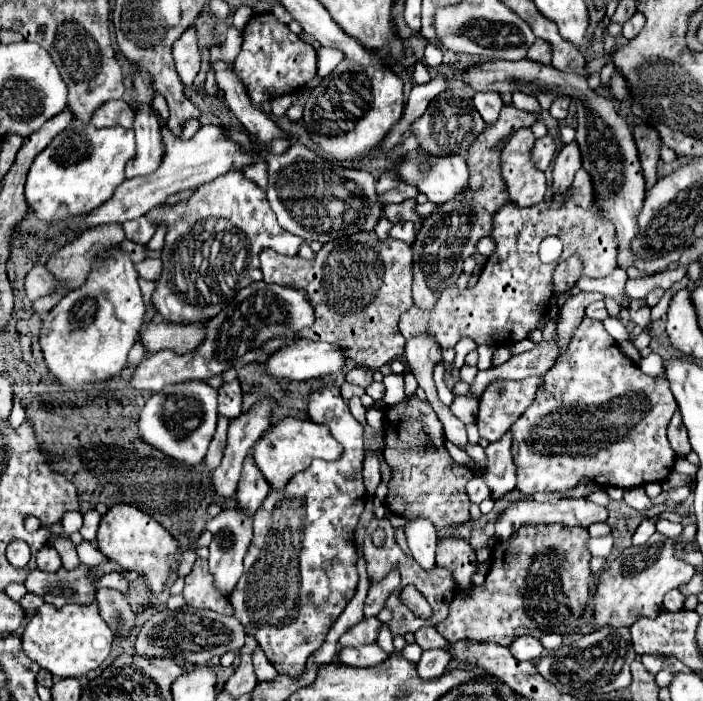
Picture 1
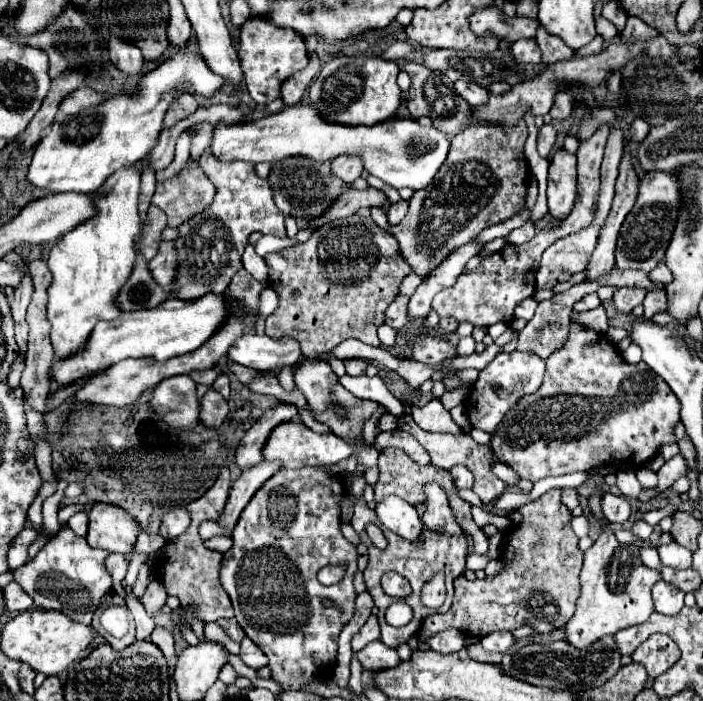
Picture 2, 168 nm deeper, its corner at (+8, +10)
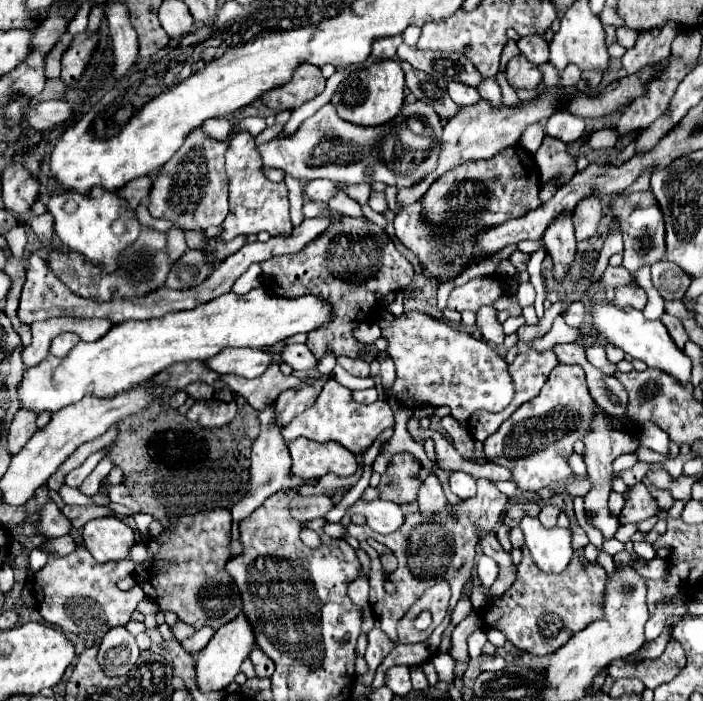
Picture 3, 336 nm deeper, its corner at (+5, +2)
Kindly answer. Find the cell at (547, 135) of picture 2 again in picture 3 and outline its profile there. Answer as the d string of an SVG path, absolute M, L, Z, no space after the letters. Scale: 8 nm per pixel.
M545 136L541 148L535 152L535 162L539 168L539 176L543 182L551 182L557 188L567 184L571 176L577 172L575 158L567 152L567 146L561 140Z

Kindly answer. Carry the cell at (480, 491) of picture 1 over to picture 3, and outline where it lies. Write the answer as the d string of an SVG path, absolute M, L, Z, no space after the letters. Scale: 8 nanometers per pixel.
M453 472L449 478L449 484L451 484L451 492L463 500L475 494L475 478L465 472Z

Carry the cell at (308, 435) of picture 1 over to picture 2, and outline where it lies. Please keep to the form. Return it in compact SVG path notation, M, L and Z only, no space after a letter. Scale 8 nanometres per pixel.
M298 420L278 424L278 428L274 428L274 432L270 432L270 440L266 440L264 450L262 450L264 460L278 460L282 464L282 468L302 468L302 466L320 466L320 464L332 466L332 464L338 464L340 460L348 458L350 454L352 454L352 446L348 446L336 434L332 434L332 432L318 434Z

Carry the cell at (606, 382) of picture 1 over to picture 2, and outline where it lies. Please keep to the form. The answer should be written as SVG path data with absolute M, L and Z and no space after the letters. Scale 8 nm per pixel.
M570 318L570 336L562 348L548 356L542 386L534 394L524 396L504 416L502 424L492 434L490 446L500 462L508 464L530 482L538 482L548 476L592 470L594 466L636 472L648 466L664 444L672 444L676 440L674 424L678 420L680 402L656 372L650 372L650 368L642 362L626 362L606 334Z

